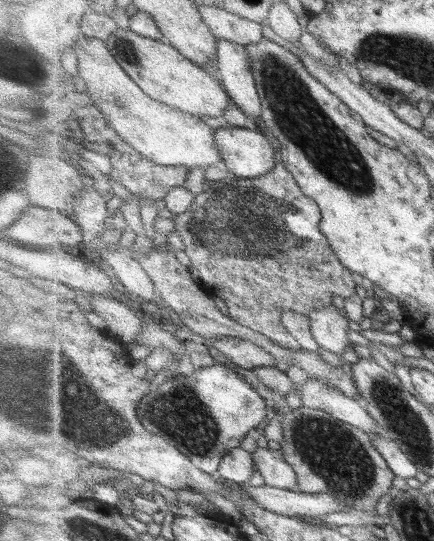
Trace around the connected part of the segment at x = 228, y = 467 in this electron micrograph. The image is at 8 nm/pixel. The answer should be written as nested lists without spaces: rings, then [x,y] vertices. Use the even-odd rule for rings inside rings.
[[[238,447],[224,457],[220,469],[221,478],[230,484],[249,484],[257,473],[255,462],[253,452]]]

